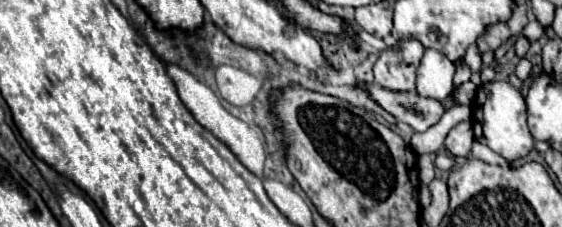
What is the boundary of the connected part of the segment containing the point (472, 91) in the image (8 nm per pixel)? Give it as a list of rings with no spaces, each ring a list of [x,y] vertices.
[[[466,81],[458,87],[456,91],[456,103],[462,103],[462,105],[472,105],[474,103],[474,97],[476,97],[476,85],[472,81]]]

